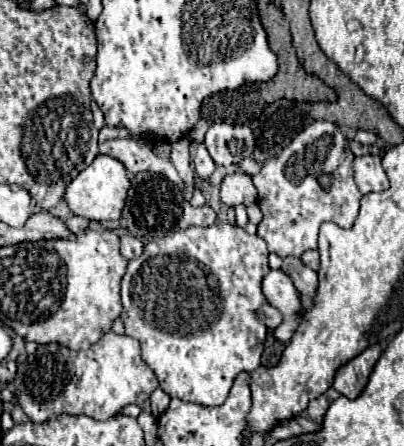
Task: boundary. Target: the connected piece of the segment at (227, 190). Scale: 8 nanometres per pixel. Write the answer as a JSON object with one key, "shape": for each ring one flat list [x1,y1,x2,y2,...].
{"shape":[[234,172,222,180,220,198,228,206,238,206,238,204,250,206,256,202,258,190,246,172]]}

